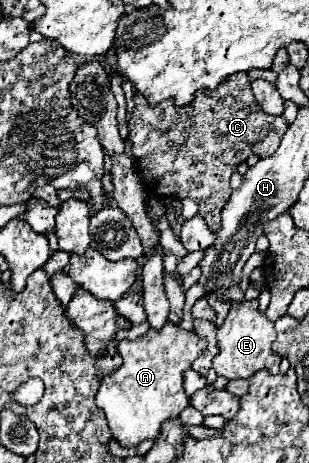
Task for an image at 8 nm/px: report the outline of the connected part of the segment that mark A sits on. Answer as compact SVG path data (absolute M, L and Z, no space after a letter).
M167 322L161 330L149 330L139 340L121 340L117 352L123 358L123 366L101 380L97 392L97 406L105 412L113 438L125 446L139 446L143 440L157 438L165 420L177 418L189 404L189 396L183 390L183 372L205 350L207 342L195 332L187 332L173 322Z

